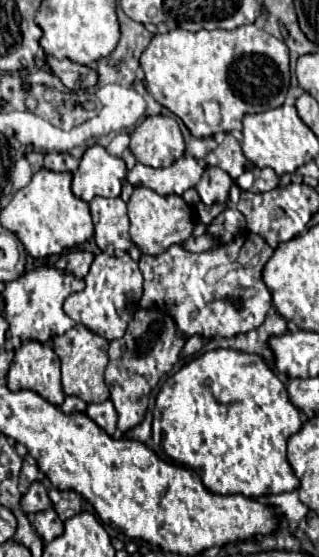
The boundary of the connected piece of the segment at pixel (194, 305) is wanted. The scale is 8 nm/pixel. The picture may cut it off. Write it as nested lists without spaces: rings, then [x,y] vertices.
[[[245,234],[243,238],[235,238],[231,244],[219,246],[215,252],[205,252],[205,254],[193,254],[187,252],[185,248],[173,244],[167,252],[159,256],[147,256],[143,254],[139,258],[139,270],[143,274],[143,296],[139,300],[139,308],[159,308],[165,314],[169,314],[175,320],[177,334],[181,336],[195,336],[201,334],[203,338],[231,338],[237,334],[245,334],[253,328],[259,328],[267,316],[267,310],[271,308],[271,292],[263,284],[261,270],[263,264],[271,258],[273,248],[267,246],[267,242],[259,236]]]

